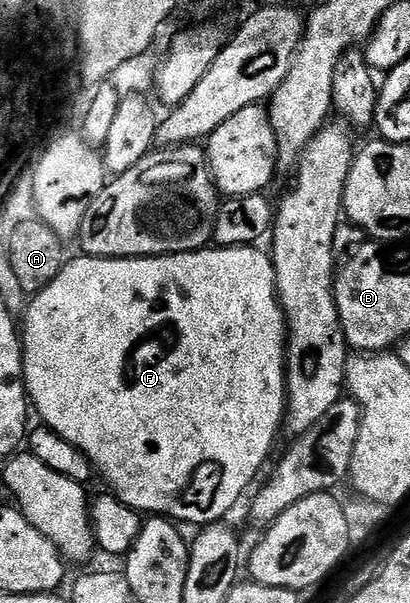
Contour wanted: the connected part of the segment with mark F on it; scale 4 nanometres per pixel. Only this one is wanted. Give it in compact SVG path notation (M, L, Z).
M208 247L199 249L196 253L170 253L164 257L88 257L79 255L76 261L68 260L58 275L42 291L32 296L27 303L27 313L21 320L21 340L23 342L23 383L27 387L27 395L30 404L39 412L39 417L44 426L52 429L65 443L73 443L77 451L84 453L91 460L92 466L101 476L107 480L107 485L112 494L124 501L130 509L144 511L161 511L162 516L184 526L214 525L222 522L223 517L239 500L243 497L243 492L256 484L255 476L263 469L263 464L267 461L267 456L271 453L271 448L275 445L275 440L279 437L279 429L284 428L285 414L287 411L287 316L283 314L283 309L279 306L279 292L275 290L275 268L270 256L266 252L262 253L259 247L240 247L238 249L224 249L222 247Z

